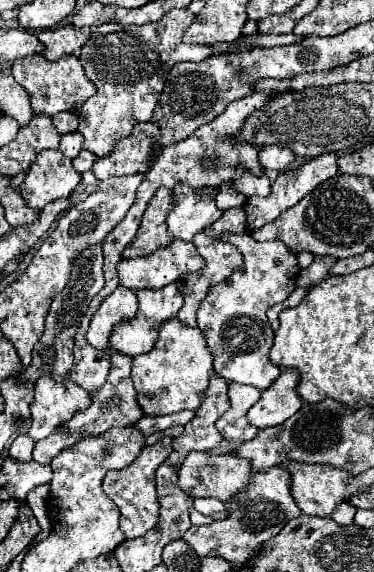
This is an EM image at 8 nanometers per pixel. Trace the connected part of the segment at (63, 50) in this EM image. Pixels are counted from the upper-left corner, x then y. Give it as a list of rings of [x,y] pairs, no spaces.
[[[58,26],[52,30],[40,32],[38,40],[44,44],[44,58],[50,62],[56,62],[66,54],[76,54],[86,42],[88,34],[91,34],[89,27],[74,30],[72,26]]]

